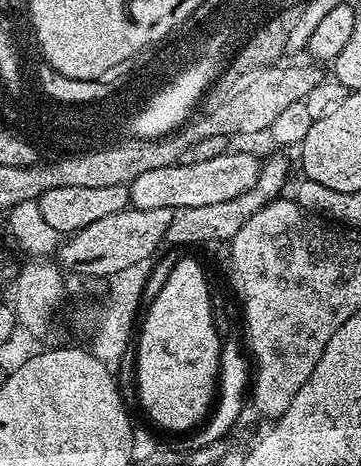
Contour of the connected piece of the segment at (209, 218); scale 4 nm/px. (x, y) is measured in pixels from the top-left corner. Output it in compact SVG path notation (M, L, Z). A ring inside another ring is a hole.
M270 157L267 161L263 160L254 184L240 195L236 195L236 199L224 199L224 203L204 203L204 207L188 207L177 210L172 219L172 227L168 227L166 232L165 244L167 246L210 245L213 241L229 243L236 235L236 231L240 231L240 227L244 227L244 223L248 223L248 219L252 219L252 215L256 215L256 211L260 211L260 207L264 207L269 201L275 200L281 194L278 192L285 185L285 159Z

